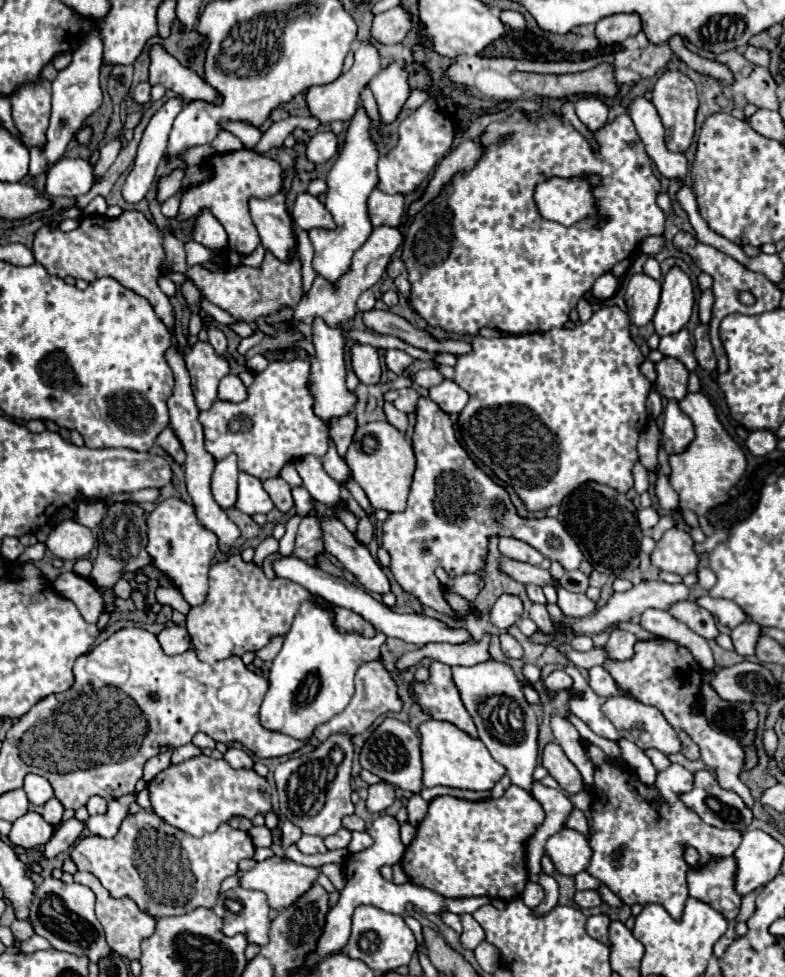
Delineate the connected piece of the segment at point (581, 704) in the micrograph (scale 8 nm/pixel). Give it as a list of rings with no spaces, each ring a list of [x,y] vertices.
[[[566,666],[564,668],[573,678],[572,691],[575,694],[581,694],[581,697],[572,695],[568,699],[569,709],[580,718],[584,720],[594,734],[604,736],[612,742],[620,742],[622,734],[614,728],[614,724],[602,714],[600,706],[606,702],[607,698],[600,697],[590,688],[588,680],[582,677],[578,672],[578,668],[574,666]]]

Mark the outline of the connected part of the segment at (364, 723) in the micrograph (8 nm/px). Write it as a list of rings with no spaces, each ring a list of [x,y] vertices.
[[[372,660],[368,664],[362,664],[356,672],[356,694],[354,698],[350,700],[348,708],[340,714],[336,714],[332,720],[320,724],[314,732],[314,738],[318,742],[324,742],[328,736],[332,734],[348,734],[348,736],[356,736],[356,734],[362,734],[380,714],[386,714],[386,712],[398,712],[402,708],[402,700],[398,698],[398,686],[396,682],[392,680],[392,676],[386,672],[386,668],[378,662],[378,660]]]

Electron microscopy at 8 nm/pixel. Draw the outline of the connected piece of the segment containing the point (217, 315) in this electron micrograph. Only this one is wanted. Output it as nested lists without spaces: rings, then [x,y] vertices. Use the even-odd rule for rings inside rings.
[[[202,298],[202,310],[204,310],[204,312],[208,312],[208,314],[212,314],[212,316],[214,316],[214,320],[216,320],[218,324],[230,326],[230,324],[234,324],[234,322],[236,322],[228,312],[224,312],[224,310],[220,310],[218,306],[210,304],[206,298]]]

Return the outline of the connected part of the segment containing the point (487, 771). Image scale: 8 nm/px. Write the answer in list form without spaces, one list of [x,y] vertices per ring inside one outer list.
[[[428,720],[420,724],[422,736],[422,764],[424,764],[424,786],[450,786],[462,790],[484,792],[492,790],[494,784],[506,774],[506,768],[498,764],[480,738],[468,736],[464,730],[450,722]]]

